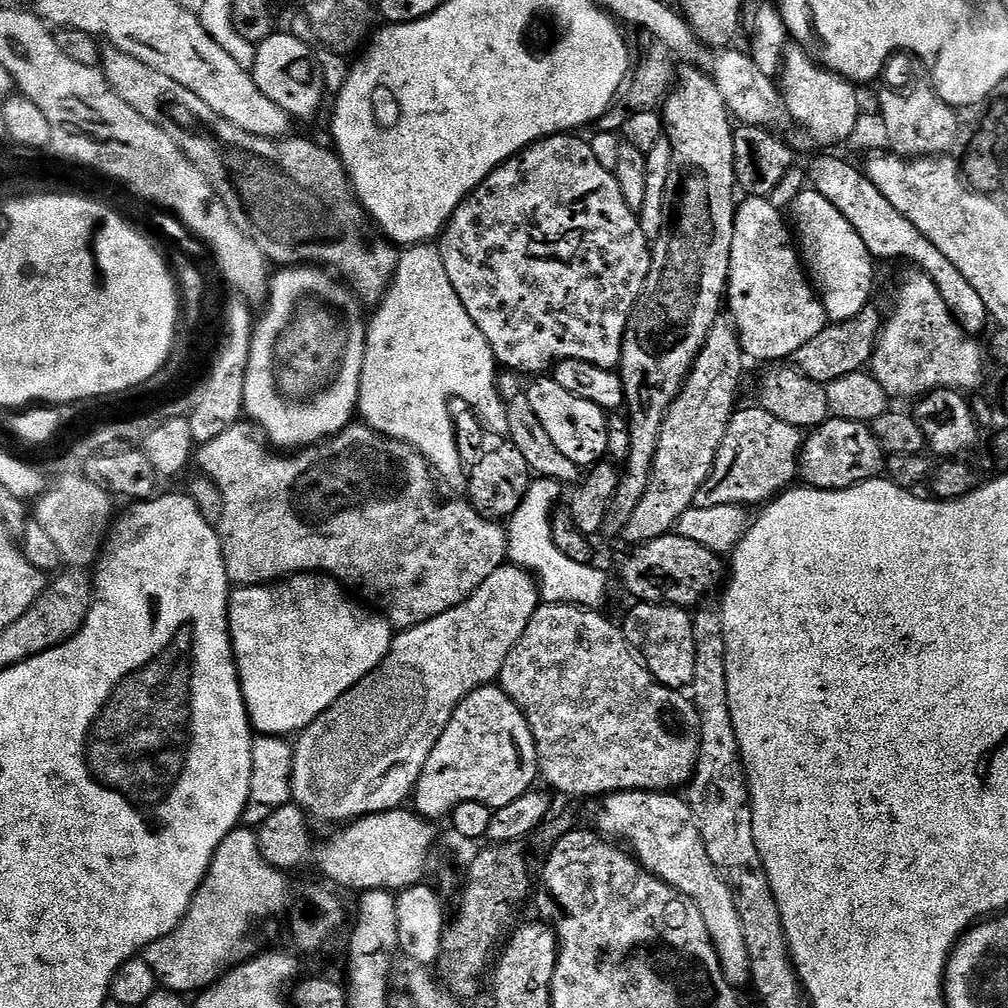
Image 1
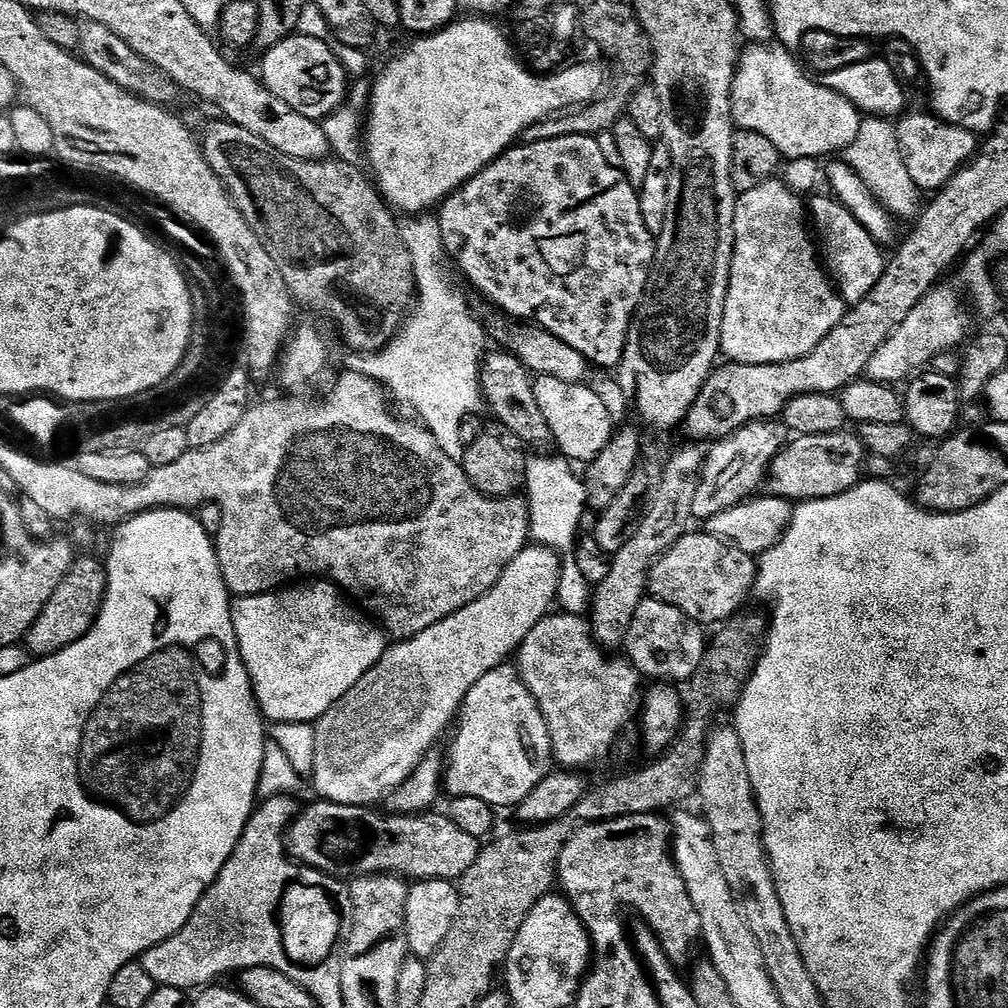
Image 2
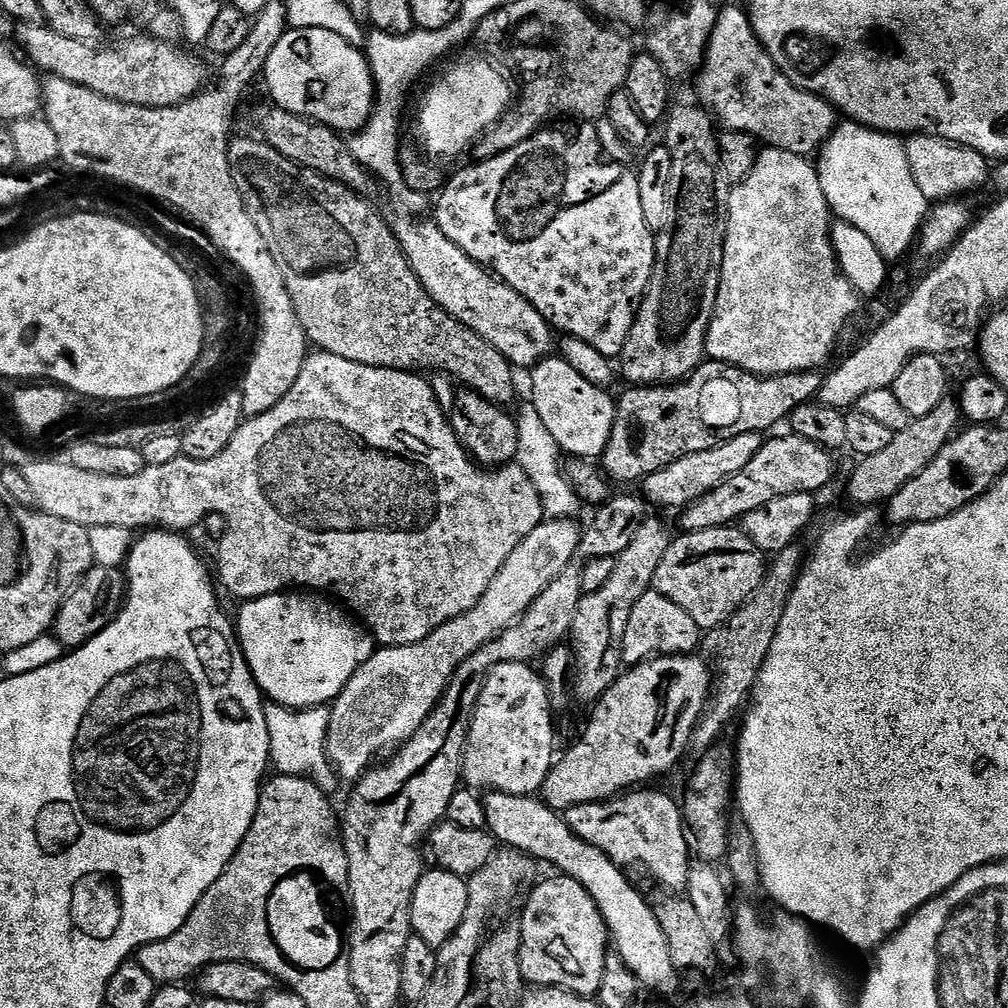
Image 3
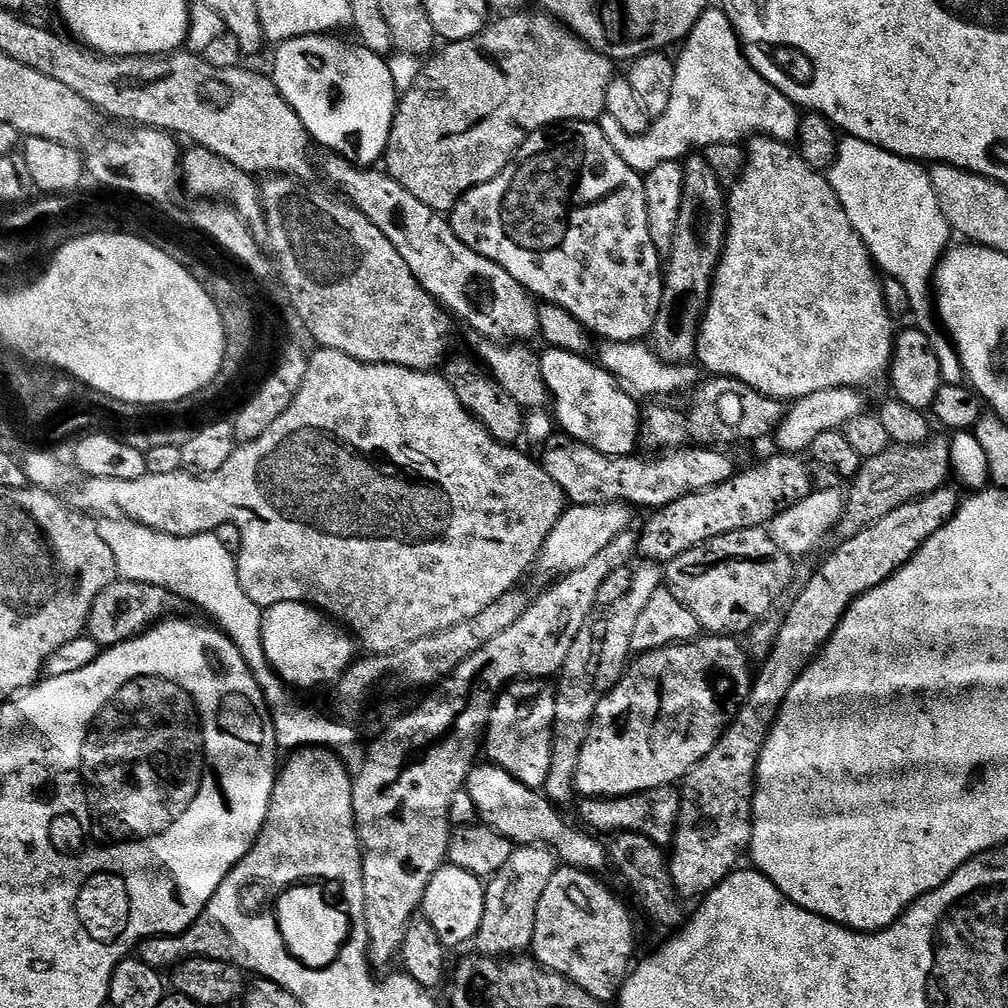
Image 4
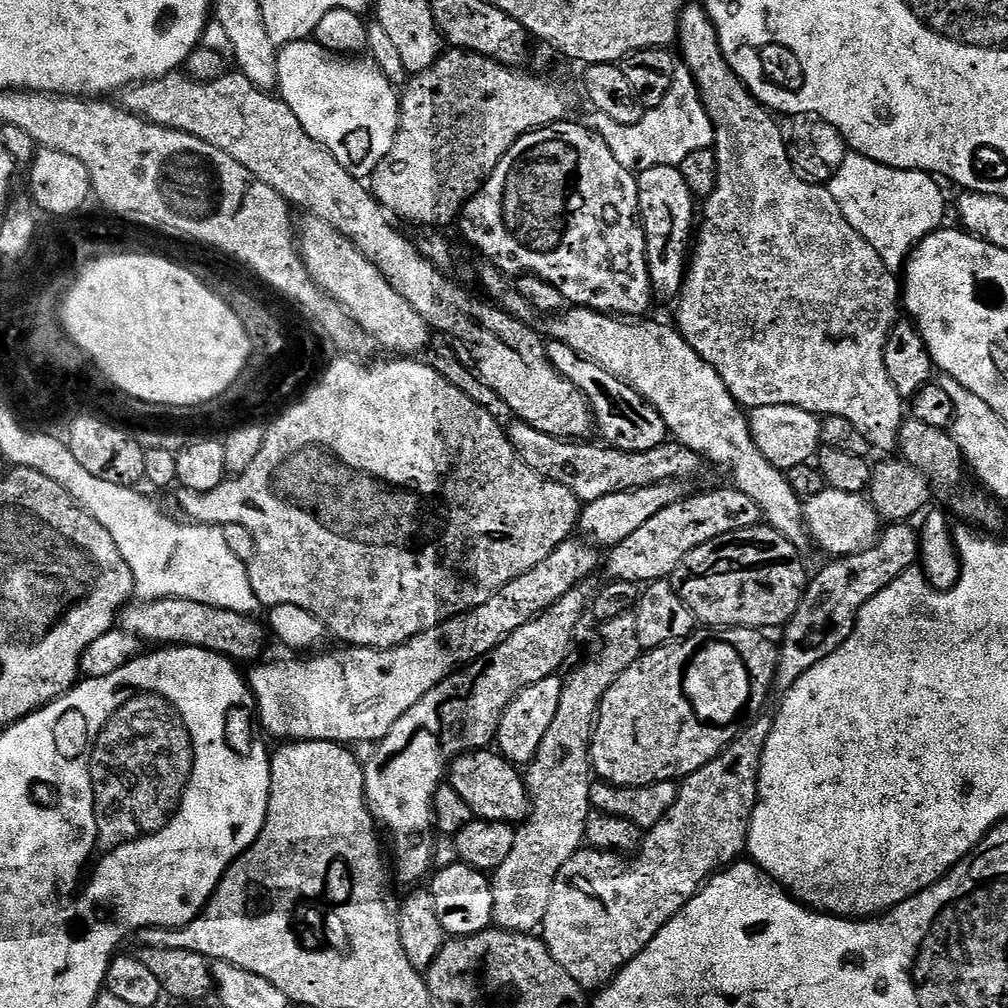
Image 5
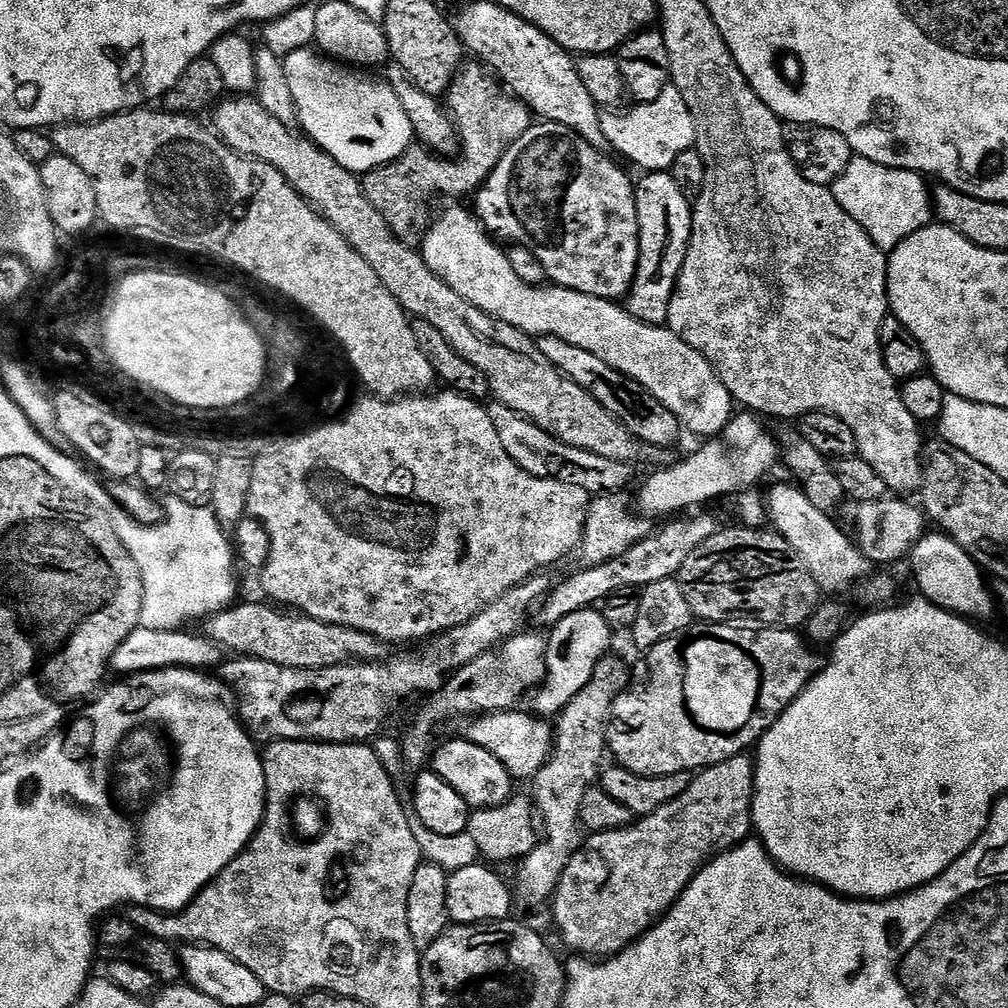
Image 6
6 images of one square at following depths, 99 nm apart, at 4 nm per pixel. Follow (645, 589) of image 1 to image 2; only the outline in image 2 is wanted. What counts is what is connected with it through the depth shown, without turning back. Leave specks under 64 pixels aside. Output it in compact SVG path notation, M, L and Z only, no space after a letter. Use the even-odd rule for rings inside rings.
M692 530L687 536L678 538L670 550L663 552L652 563L646 592L651 599L661 600L682 610L682 614L689 616L695 624L720 626L737 615L743 609L740 607L744 599L753 595L756 565L753 557L732 544L725 544L703 530Z

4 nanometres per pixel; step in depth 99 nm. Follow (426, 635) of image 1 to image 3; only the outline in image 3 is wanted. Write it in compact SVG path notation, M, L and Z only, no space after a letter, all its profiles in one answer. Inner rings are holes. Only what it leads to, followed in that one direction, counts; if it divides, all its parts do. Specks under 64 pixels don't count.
M545 519L543 524L540 524L535 530L527 536L521 544L516 547L510 554L510 558L506 558L506 562L502 566L502 570L498 570L498 574L494 578L494 582L490 582L490 586L486 590L486 594L483 598L476 603L466 614L462 614L458 618L454 618L450 622L446 622L438 630L434 630L434 634L430 634L426 638L422 638L422 642L414 642L410 646L398 646L397 648L385 648L383 646L377 647L373 651L371 658L368 659L365 664L361 666L359 670L350 678L348 685L340 691L340 695L332 701L330 705L330 726L328 727L328 761L332 764L336 771L337 777L341 781L350 780L350 782L356 782L368 771L369 768L373 767L381 759L380 755L384 751L387 753L389 750L395 750L400 745L406 743L409 738L413 736L419 728L430 718L432 711L434 711L441 700L444 699L444 692L448 688L448 684L452 681L452 676L458 670L458 666L462 666L462 662L466 662L468 658L473 656L475 652L490 643L491 640L495 639L496 636L502 635L512 624L516 623L524 612L540 597L543 592L548 589L550 584L558 578L558 574L562 574L562 570L566 570L568 564L573 563L577 559L580 550L580 538L582 535L581 525L576 525L575 519Z

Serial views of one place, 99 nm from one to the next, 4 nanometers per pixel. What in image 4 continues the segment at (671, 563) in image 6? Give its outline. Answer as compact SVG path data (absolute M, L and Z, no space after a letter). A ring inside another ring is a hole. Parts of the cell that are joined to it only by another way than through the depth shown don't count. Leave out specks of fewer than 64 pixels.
M775 455L757 468L737 471L731 480L718 486L686 494L686 498L678 498L678 502L655 509L649 515L652 517L645 522L644 529L639 529L639 555L648 562L667 562L686 554L686 550L694 550L694 546L710 538L718 538L734 530L771 525L772 519L780 512L790 510L790 506L814 491L812 476L808 473L809 465L804 465L799 455Z

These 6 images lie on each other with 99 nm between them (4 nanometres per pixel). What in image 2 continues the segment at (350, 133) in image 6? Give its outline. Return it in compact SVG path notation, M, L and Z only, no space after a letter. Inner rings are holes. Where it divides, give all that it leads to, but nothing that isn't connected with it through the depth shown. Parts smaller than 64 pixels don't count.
M293 34L287 36L282 42L278 42L278 46L267 49L263 56L262 82L271 92L278 94L278 98L282 98L282 102L286 102L286 106L294 106L294 110L298 110L298 114L306 114L306 118L311 120L323 121L324 116L330 115L343 102L344 91L348 88L350 77L338 62L333 45L329 41Z

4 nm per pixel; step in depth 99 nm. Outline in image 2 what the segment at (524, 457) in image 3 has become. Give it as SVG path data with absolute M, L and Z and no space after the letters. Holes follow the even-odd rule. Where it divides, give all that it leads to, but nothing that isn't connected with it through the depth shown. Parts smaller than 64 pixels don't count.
M559 454L529 455L524 488L528 501L529 537L540 546L547 546L557 553L564 553L566 544L573 545L578 538L578 528L588 510L588 495L584 481L572 473L573 465Z

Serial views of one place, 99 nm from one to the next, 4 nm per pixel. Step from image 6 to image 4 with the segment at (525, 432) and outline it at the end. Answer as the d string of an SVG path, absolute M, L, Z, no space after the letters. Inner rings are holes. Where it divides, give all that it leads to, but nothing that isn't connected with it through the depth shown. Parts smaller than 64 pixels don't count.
M554 434L544 441L544 453L538 456L538 460L573 505L641 504L647 510L655 510L670 502L678 502L678 498L686 498L686 494L701 492L732 479L734 467L731 458L708 447L689 446L664 450L659 454L644 454L648 456L607 456L580 440Z

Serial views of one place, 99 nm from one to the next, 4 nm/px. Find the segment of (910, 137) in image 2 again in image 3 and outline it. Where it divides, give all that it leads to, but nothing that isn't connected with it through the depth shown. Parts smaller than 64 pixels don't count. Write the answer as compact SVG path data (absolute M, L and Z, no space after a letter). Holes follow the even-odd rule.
M916 134L907 141L910 158L910 174L914 174L914 182L918 182L918 190L926 194L929 202L949 202L964 198L967 192L976 192L984 183L989 183L987 156L978 154L972 148L963 148L960 144L952 144L948 140Z

